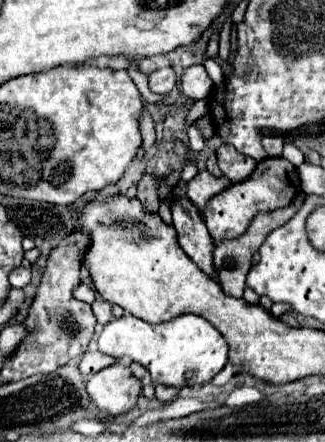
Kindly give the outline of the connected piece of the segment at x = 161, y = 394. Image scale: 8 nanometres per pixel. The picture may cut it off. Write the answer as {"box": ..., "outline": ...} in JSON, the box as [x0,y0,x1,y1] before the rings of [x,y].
{"box":[155,384,179,402],"outline":[[[159,384],[155,390],[157,390],[157,400],[159,402],[169,402],[169,400],[173,400],[179,394],[179,388],[175,388],[175,386]]]}

